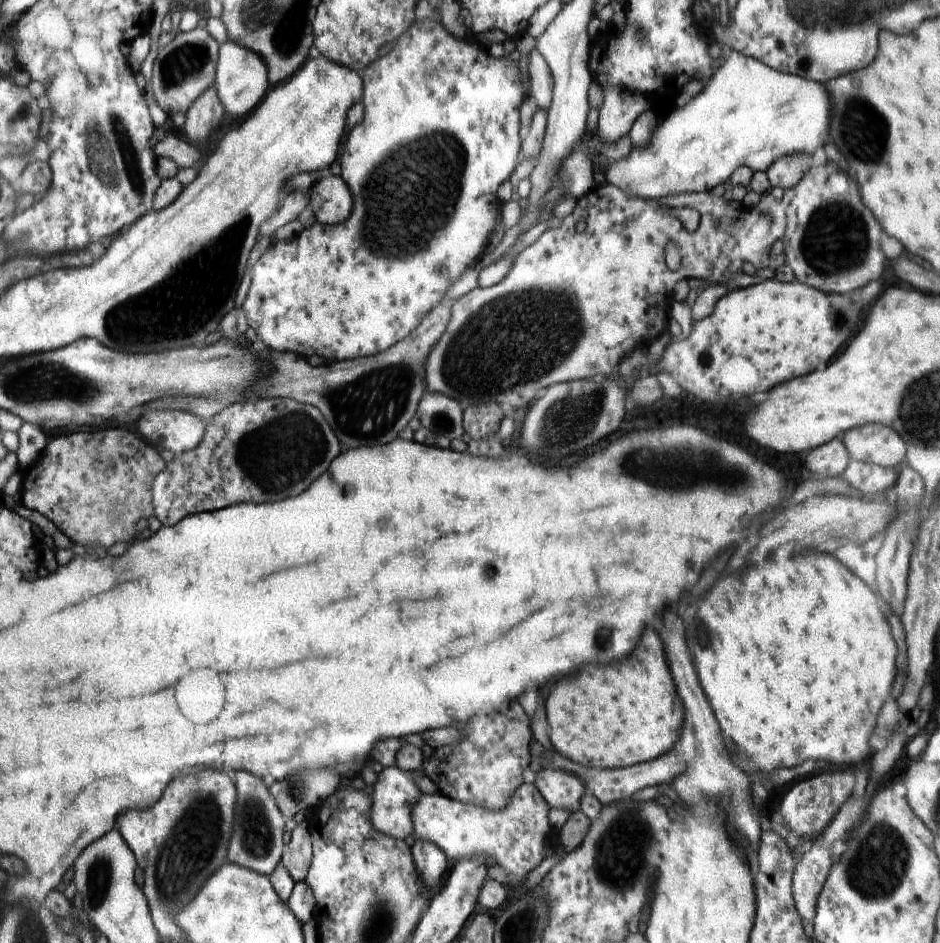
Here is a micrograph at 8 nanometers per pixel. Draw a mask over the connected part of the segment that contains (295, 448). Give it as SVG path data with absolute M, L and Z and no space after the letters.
M262 397L247 403L232 403L224 407L206 424L204 442L200 448L179 454L166 464L154 481L154 516L164 526L174 526L193 514L214 512L244 502L278 502L302 494L330 462L340 454L340 442L330 430L318 408L286 397Z

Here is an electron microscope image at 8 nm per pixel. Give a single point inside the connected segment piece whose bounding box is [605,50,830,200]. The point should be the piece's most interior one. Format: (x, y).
(749, 115)

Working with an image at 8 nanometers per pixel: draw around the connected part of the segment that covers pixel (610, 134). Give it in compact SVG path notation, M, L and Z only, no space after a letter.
M604 89L597 125L598 134L605 141L616 142L622 135L629 132L632 123L649 107L651 102L642 93L631 93L626 89Z

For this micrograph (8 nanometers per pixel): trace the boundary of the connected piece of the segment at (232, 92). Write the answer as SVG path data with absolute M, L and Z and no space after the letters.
M225 41L219 45L219 55L215 70L215 89L225 112L234 118L244 118L252 112L252 108L262 100L268 90L268 70L262 58L254 56L250 49L232 42Z

